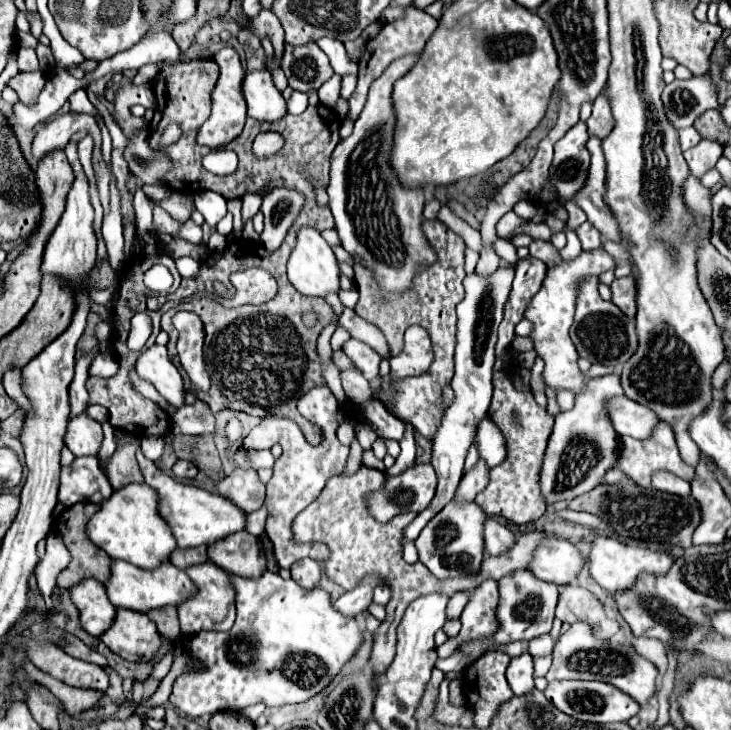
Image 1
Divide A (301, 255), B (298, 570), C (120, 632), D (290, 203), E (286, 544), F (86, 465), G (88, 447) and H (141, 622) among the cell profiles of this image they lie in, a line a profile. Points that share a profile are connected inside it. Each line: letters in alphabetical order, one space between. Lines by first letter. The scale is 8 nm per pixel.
A
B
C H
D
E
F
G

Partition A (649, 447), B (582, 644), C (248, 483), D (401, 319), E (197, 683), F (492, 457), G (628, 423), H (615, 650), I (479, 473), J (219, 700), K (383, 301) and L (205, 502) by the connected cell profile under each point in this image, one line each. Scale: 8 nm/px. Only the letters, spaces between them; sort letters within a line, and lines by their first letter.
A
B H
C
D K
E J
F
G
I
L

